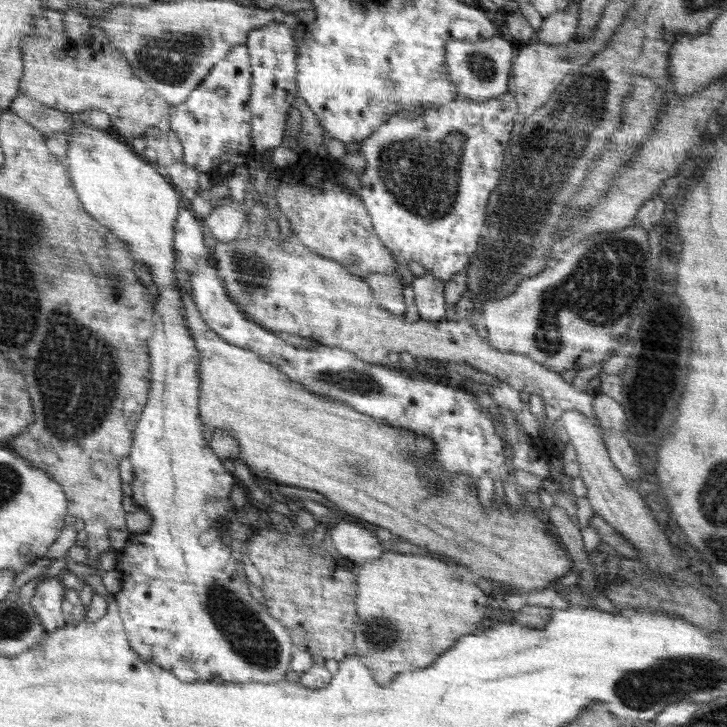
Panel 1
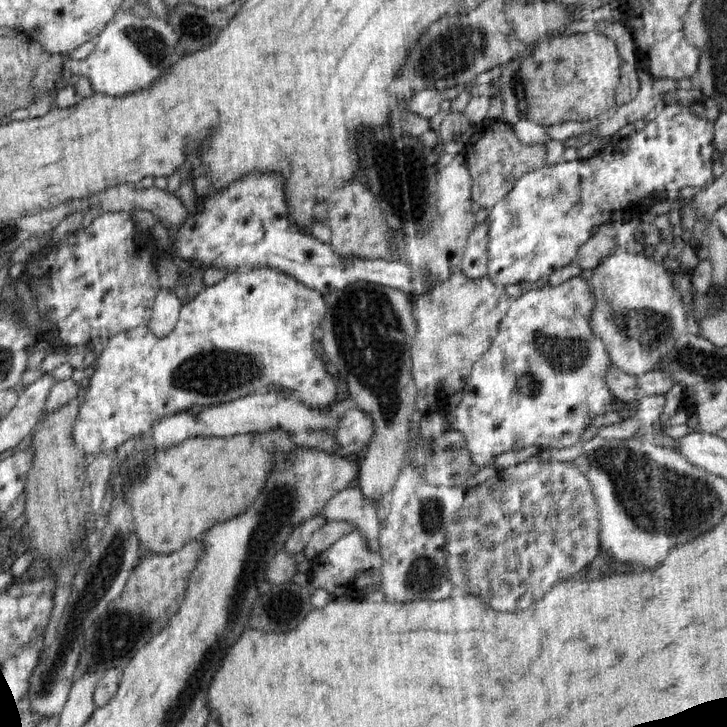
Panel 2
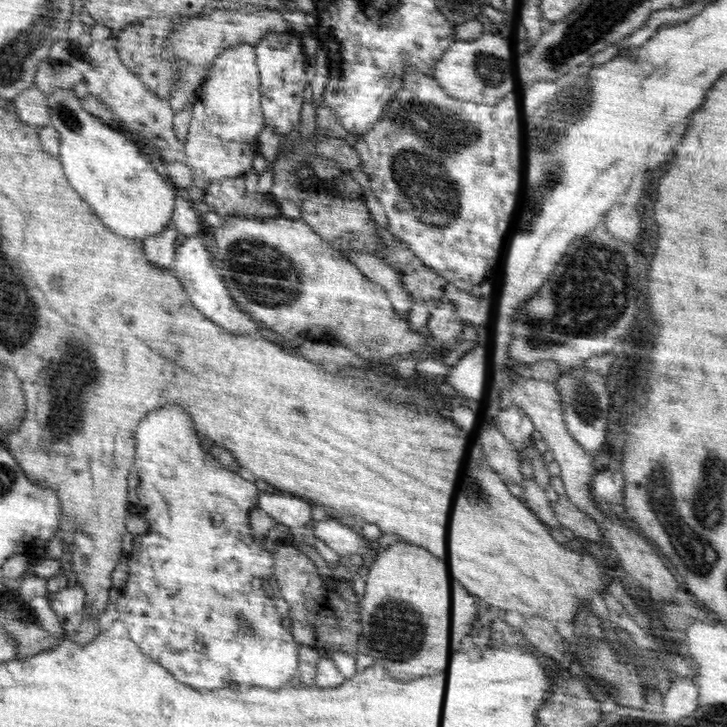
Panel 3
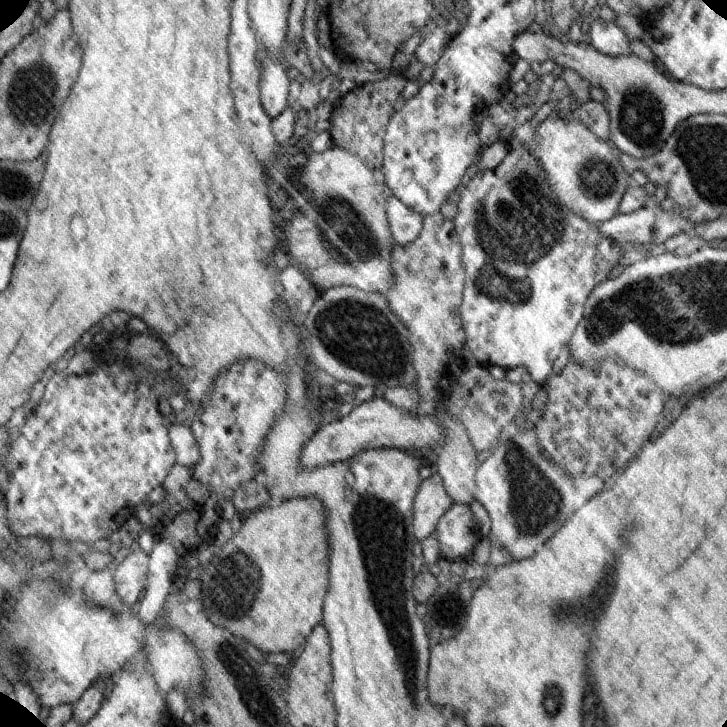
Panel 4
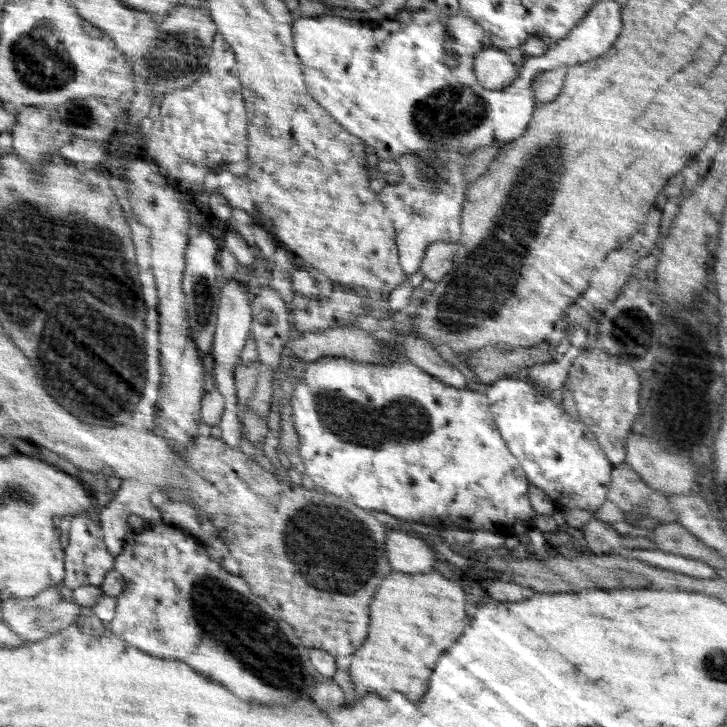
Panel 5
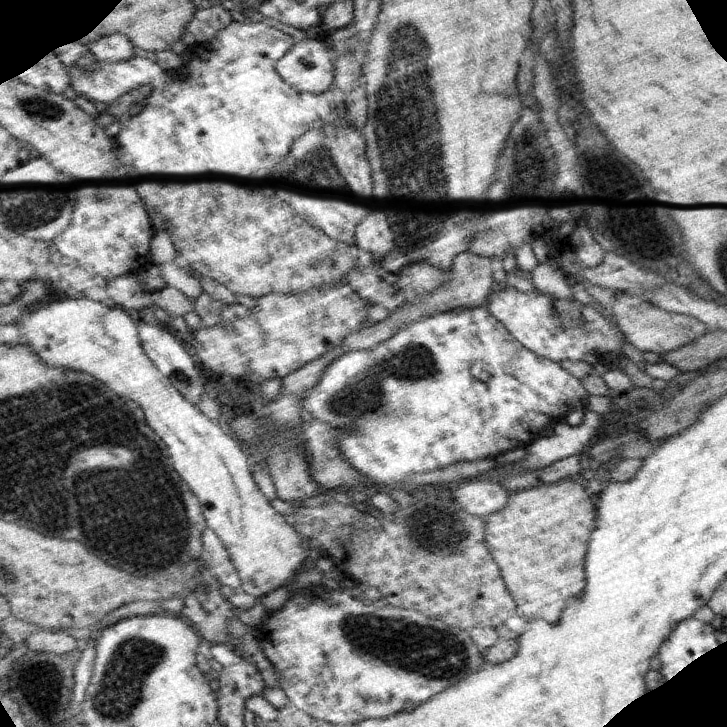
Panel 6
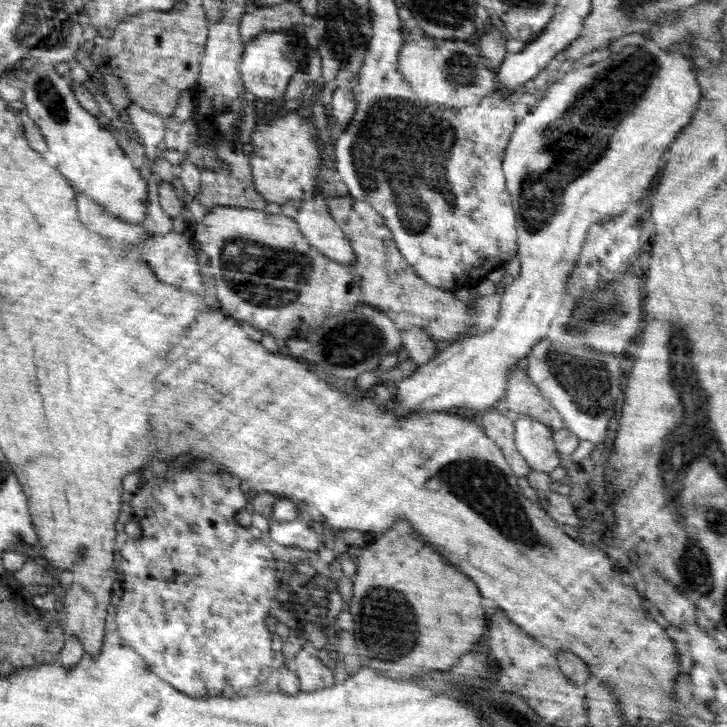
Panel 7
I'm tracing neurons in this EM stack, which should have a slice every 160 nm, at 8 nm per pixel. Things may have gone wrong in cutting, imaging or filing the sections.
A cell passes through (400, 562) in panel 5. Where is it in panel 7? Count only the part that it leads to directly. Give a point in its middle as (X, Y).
(302, 535)

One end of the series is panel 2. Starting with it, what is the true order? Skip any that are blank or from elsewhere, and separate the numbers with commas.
2, 4, 7, 3, 1, 6, 5

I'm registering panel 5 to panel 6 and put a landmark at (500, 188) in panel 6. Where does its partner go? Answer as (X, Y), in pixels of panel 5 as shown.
(585, 273)

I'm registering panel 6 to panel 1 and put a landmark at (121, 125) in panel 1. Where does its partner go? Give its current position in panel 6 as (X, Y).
(31, 283)

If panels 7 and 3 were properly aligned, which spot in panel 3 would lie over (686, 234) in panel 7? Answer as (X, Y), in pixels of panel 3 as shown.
(678, 233)

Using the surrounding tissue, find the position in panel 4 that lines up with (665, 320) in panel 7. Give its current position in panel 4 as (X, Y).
(631, 510)

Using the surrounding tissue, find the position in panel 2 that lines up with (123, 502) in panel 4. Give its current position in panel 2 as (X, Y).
(88, 339)

